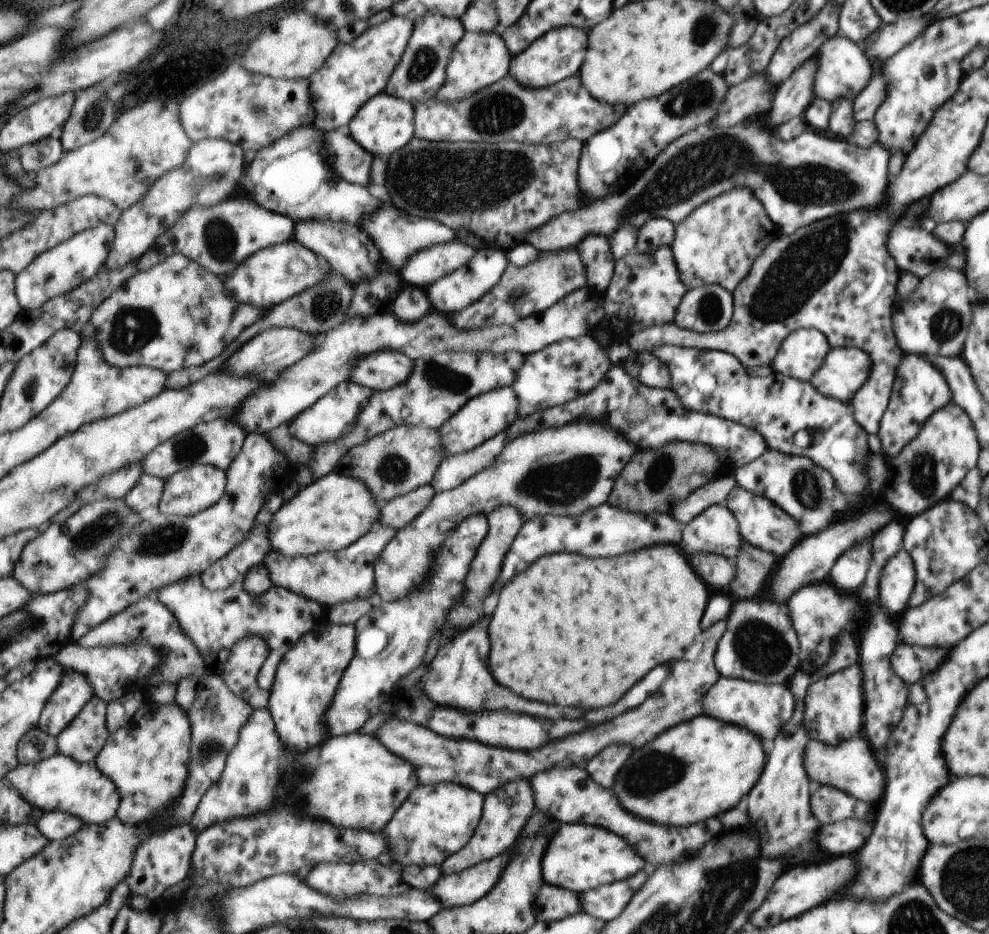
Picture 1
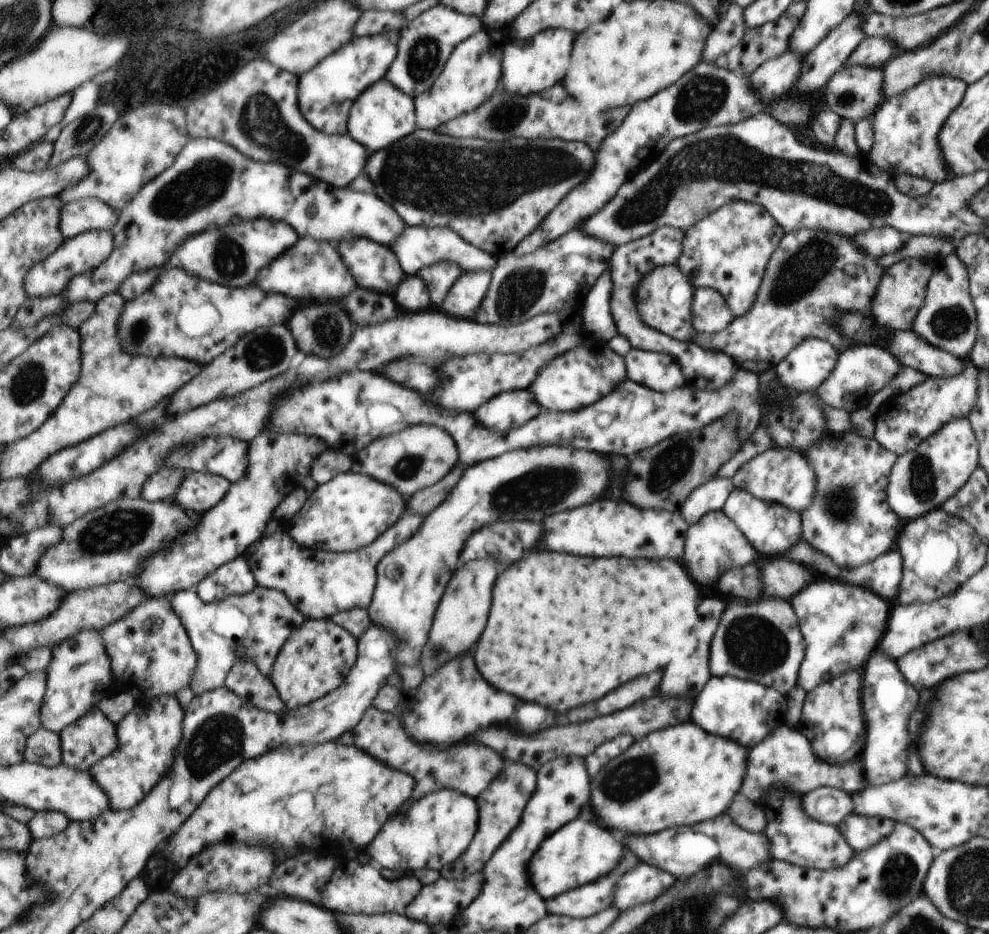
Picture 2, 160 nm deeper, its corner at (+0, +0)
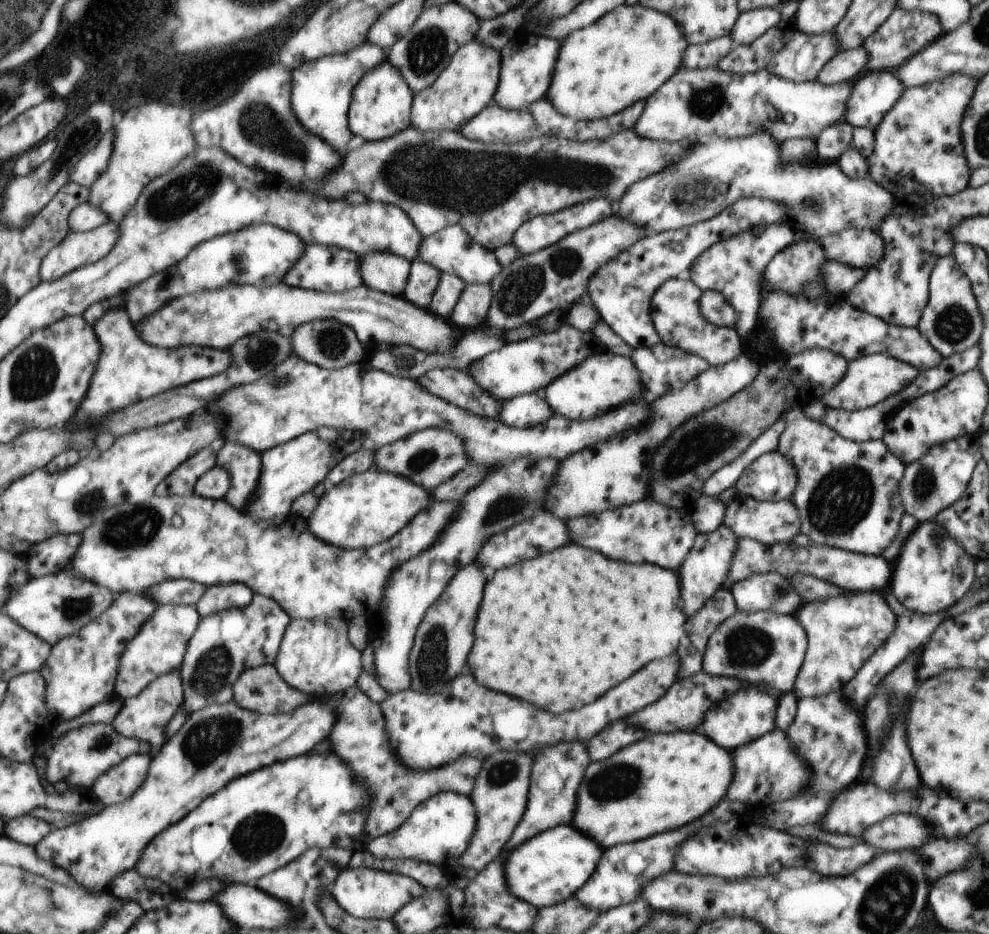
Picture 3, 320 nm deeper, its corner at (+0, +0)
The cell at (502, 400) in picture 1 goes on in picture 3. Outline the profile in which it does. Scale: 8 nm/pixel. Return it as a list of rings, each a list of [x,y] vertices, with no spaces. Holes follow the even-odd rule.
[[[529,393],[504,400],[499,413],[499,421],[505,426],[529,428],[543,424],[554,412],[541,393]]]

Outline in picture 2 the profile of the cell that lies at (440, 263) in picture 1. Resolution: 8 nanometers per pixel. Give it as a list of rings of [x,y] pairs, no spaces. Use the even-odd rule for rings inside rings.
[[[443,261],[422,268],[415,275],[423,278],[429,289],[430,302],[439,310],[446,294],[462,273],[463,270],[457,264]]]

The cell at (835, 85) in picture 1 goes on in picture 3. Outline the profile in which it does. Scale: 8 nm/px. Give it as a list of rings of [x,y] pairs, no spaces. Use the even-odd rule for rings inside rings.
[[[894,71],[861,73],[853,80],[845,121],[852,127],[867,127],[874,131],[903,92],[904,84]]]

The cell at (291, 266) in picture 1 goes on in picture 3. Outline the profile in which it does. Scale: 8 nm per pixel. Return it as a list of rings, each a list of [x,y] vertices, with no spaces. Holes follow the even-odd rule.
[[[309,246],[307,254],[303,254],[303,262],[295,266],[287,274],[287,284],[302,289],[342,293],[357,289],[363,284],[362,272],[360,271],[360,256],[349,249],[329,246]]]

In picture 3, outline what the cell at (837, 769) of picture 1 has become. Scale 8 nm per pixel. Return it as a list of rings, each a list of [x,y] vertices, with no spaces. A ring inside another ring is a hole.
[[[771,729],[744,745],[732,748],[730,757],[734,760],[734,776],[727,785],[725,796],[730,801],[747,802],[755,804],[758,809],[767,806],[770,802],[777,802],[797,796],[804,792],[809,784],[811,772],[794,752],[794,747],[786,738],[784,731]]]

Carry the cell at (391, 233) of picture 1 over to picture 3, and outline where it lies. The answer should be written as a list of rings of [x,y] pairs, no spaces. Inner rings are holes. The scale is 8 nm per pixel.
[[[458,224],[447,225],[437,233],[430,234],[429,237],[422,237],[418,254],[413,261],[423,261],[440,272],[458,275],[465,284],[489,284],[502,269],[496,261],[494,252],[472,241]]]

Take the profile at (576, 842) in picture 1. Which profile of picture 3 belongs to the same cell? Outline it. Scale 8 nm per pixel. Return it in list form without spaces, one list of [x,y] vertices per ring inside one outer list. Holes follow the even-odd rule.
[[[555,826],[555,830],[545,830],[543,834],[535,834],[533,838],[521,842],[519,846],[515,846],[501,864],[503,870],[503,878],[505,878],[505,886],[509,888],[509,892],[519,900],[530,904],[538,909],[554,905],[555,903],[571,897],[575,890],[582,888],[585,880],[589,880],[594,874],[595,864],[599,862],[601,850],[599,846],[595,846],[595,842],[591,838],[585,838],[581,832],[577,832],[571,826]]]

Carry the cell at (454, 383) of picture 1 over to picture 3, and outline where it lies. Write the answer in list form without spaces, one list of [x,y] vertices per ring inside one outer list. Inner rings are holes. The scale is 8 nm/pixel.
[[[569,324],[551,331],[527,337],[525,340],[503,344],[502,348],[487,353],[469,366],[471,378],[487,390],[491,398],[504,401],[517,395],[540,393],[551,381],[582,364],[589,357],[604,352],[605,348],[589,331],[580,331]]]

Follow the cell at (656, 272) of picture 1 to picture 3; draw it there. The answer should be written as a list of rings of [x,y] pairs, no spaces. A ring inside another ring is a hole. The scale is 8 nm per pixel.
[[[689,277],[667,279],[651,298],[650,317],[659,340],[670,347],[677,347],[689,354],[699,355],[709,366],[723,365],[743,353],[742,340],[735,329],[716,327],[706,321],[700,311],[702,291]]]

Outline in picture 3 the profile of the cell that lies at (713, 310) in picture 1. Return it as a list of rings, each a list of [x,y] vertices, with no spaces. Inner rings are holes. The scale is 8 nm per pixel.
[[[702,291],[699,306],[707,322],[716,327],[734,328],[736,312],[723,294],[718,291]]]

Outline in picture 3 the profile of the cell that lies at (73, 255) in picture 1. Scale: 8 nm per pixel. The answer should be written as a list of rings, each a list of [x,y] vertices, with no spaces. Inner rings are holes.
[[[111,220],[95,230],[70,231],[42,262],[42,280],[54,281],[78,268],[103,260],[113,252],[121,236],[120,223]]]

